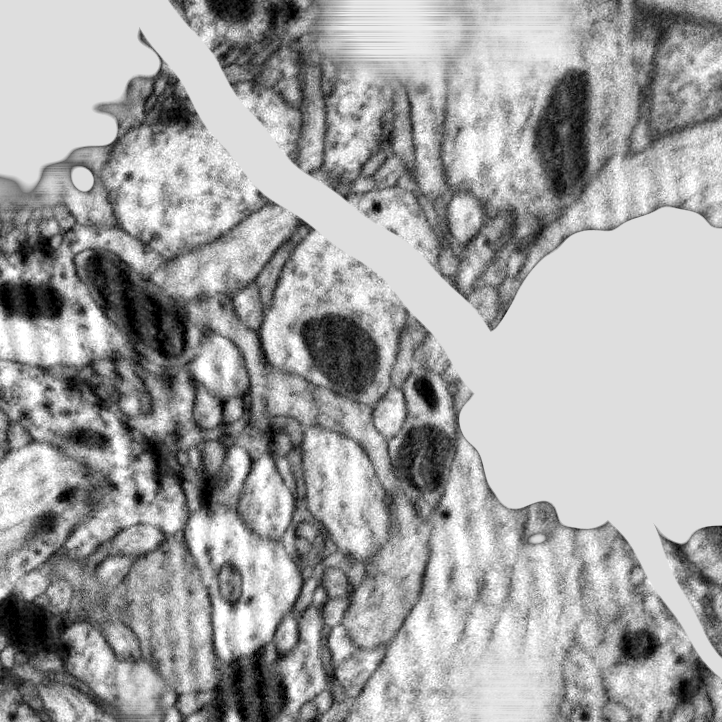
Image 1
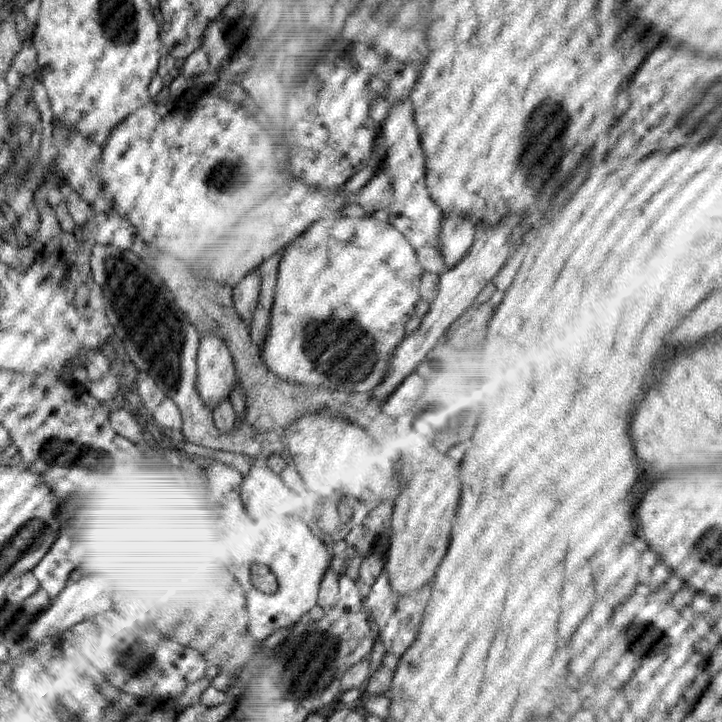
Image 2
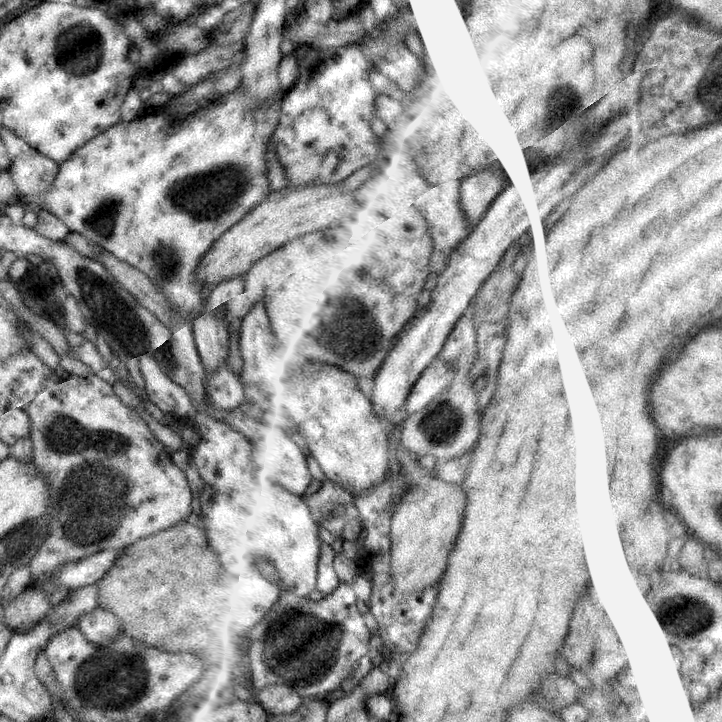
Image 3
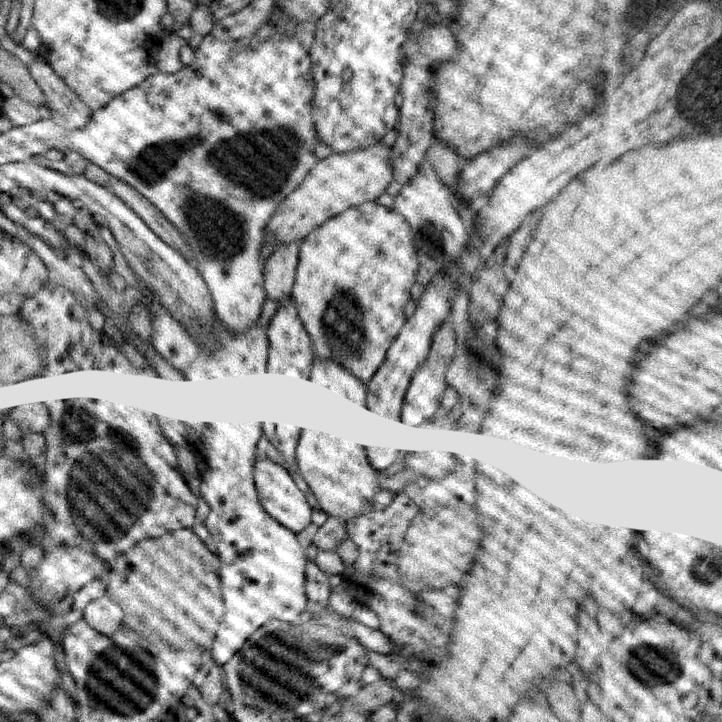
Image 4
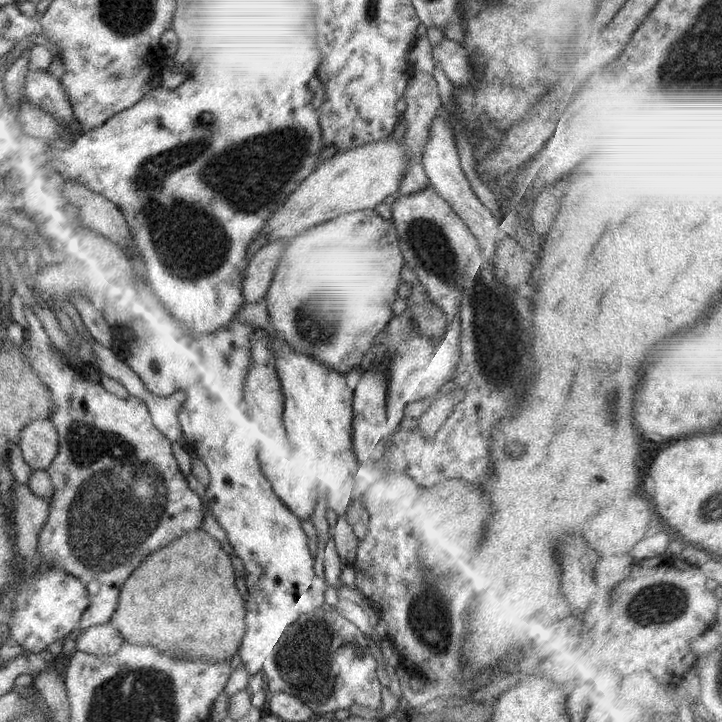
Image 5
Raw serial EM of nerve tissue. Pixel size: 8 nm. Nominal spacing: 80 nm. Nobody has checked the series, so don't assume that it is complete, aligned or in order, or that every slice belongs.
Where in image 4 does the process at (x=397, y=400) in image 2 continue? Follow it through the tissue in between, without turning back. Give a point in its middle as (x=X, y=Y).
(x=426, y=390)

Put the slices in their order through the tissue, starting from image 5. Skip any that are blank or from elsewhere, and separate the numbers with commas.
5, 4, 3, 2, 1

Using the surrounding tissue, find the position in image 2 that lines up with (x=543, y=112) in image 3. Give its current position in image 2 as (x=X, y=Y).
(x=530, y=131)

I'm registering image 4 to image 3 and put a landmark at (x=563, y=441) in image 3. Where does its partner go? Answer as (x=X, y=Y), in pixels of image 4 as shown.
(x=568, y=437)

